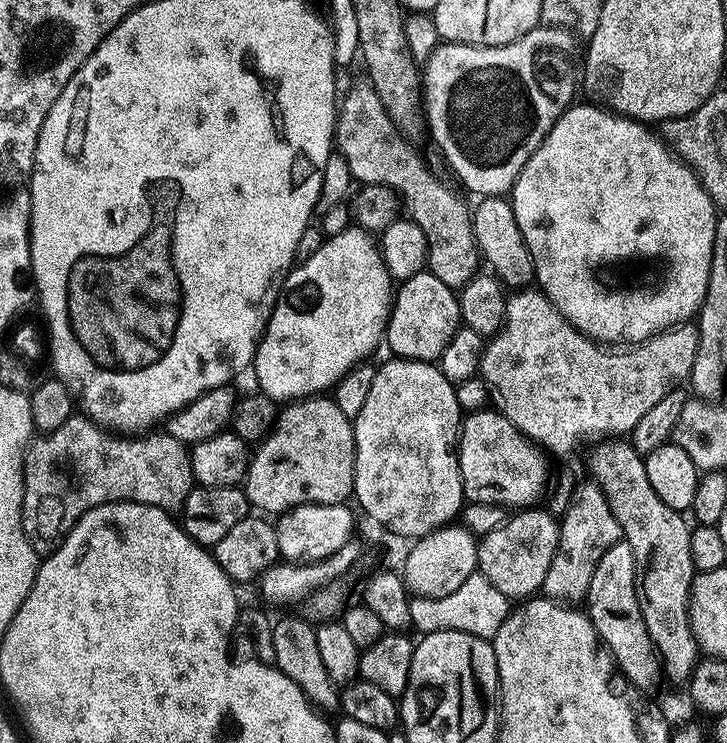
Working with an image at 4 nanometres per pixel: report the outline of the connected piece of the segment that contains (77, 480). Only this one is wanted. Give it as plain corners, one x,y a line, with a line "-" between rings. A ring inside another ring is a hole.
74,414
66,422
62,422
62,426
58,426
58,430
46,432
37,435
35,439
28,445
28,451
24,453
24,497
22,498
22,526
26,538
30,542
30,546
34,546
37,557
43,558
49,556
59,544
64,541
64,536
78,522
78,518
82,514
86,514
92,508
97,508
103,504
121,504
127,500
131,500
134,504
145,504
146,506
154,506
169,514
176,514
181,511
186,502
186,498
192,492
194,481
192,479
192,457
190,455
189,445
178,442
178,438
161,434
161,436
152,436
156,434
144,434
139,438
123,438
118,434
109,434
100,428
99,425
93,423
92,420
85,418
83,415

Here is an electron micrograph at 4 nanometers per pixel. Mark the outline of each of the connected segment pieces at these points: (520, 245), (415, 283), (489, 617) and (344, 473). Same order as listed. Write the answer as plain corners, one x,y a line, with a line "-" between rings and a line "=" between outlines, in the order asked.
485,196
475,202
476,209
473,207
470,212
472,233
476,235
483,263
489,264
491,275
509,289
527,289
536,279
536,267
522,230
518,230
518,218
514,218
511,203
504,196
=
430,271
414,274
395,289
392,312
388,315
386,344
392,347
391,355
401,360
439,361
446,342
462,326
460,301
457,293
446,282
434,278
=
474,574
446,598
426,598
412,596
410,599
410,620
417,633
438,630
458,630
462,634
474,634
478,638
491,641
498,634
502,622
506,622
510,611
510,598
495,586
490,586
486,577
=
318,395
281,407
275,428
259,441
257,448
260,449
251,453
248,475
242,481
243,490
253,509
283,514
300,504
343,504
353,495
356,429
350,417
338,410
335,399

